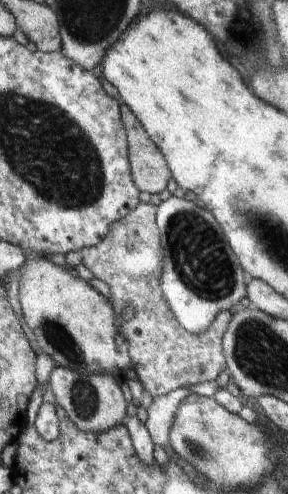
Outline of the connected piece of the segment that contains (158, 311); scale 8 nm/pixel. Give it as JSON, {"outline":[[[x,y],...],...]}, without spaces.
{"outline":[[[153,203],[139,204],[125,218],[115,222],[101,243],[81,250],[81,260],[94,278],[109,286],[116,316],[121,317],[128,303],[133,306],[133,315],[124,320],[120,331],[130,344],[128,353],[133,369],[154,399],[181,387],[216,380],[226,368],[222,340],[233,312],[221,312],[213,324],[199,334],[187,332],[174,317],[161,286],[164,252],[157,225],[157,207]]]}

